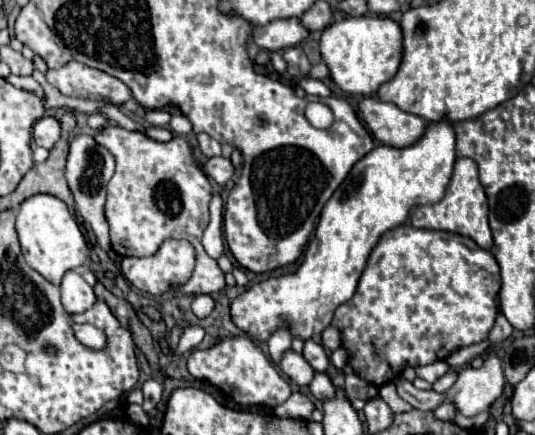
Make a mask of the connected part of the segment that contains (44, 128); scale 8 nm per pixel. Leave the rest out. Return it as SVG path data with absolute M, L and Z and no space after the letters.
M42 117L34 123L34 141L40 147L52 149L56 145L56 141L60 139L60 121L56 117Z

